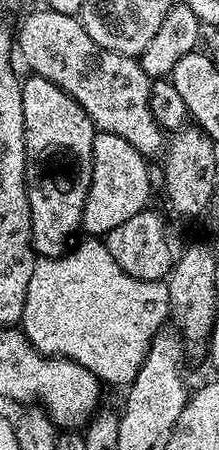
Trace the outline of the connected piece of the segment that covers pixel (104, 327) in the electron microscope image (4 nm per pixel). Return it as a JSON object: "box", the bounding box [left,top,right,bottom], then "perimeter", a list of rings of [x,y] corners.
{"box":[19,237,170,385],"perimeter":[[[85,237],[82,240],[77,248],[74,246],[63,255],[41,257],[34,262],[19,327],[42,355],[74,359],[106,384],[128,385],[143,365],[151,341],[170,318],[169,284],[160,279],[131,277],[131,273],[119,267],[100,238]]]}

